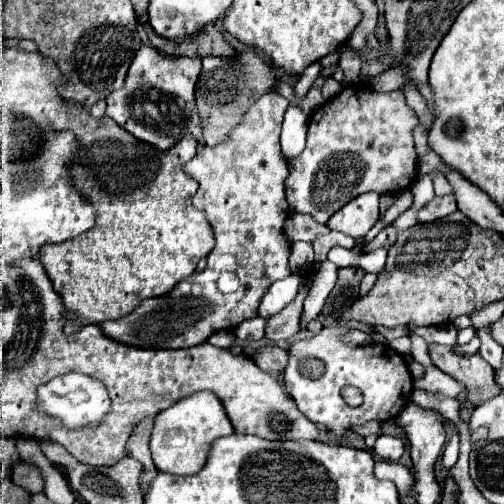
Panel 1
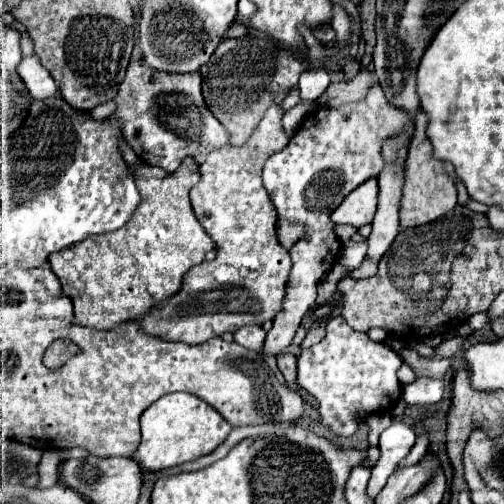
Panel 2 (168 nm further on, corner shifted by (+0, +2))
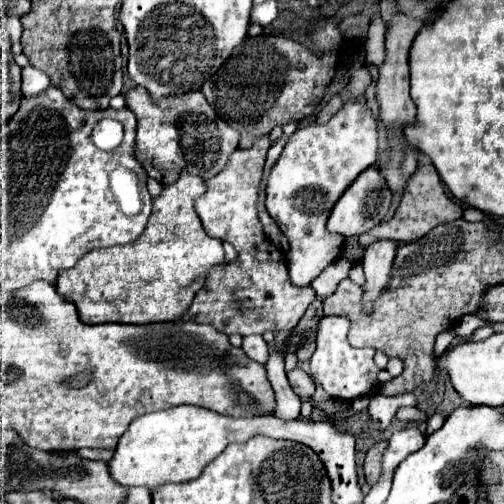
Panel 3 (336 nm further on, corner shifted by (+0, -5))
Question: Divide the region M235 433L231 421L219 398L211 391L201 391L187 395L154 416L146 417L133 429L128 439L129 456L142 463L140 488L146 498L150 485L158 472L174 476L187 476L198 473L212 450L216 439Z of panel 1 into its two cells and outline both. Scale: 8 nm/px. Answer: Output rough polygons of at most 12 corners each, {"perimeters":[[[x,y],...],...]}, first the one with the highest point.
{"perimeters":[[[211,391],[154,415],[158,472],[198,473],[216,439],[235,433]],[[154,416],[140,421],[128,439],[129,456],[142,463],[146,498],[158,475],[149,447]]]}

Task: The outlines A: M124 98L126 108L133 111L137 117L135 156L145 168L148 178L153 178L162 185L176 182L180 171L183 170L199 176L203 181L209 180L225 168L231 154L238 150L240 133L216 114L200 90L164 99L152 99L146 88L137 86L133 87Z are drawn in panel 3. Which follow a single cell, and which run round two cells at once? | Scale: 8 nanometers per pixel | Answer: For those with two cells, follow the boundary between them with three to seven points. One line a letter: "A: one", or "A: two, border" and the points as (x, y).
A: one

